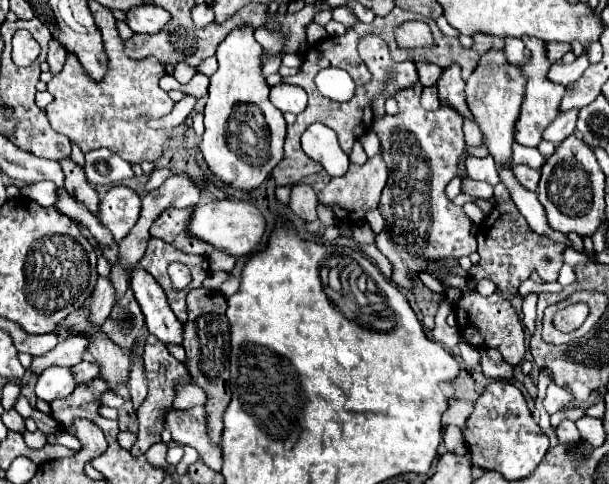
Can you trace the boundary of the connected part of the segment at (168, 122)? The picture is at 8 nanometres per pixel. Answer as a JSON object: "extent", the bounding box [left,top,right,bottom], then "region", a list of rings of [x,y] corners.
{"extent":[151,94,196,130],"region":[[[185,94],[185,97],[175,104],[175,108],[173,108],[171,114],[167,114],[167,116],[163,116],[163,118],[151,122],[151,126],[161,128],[161,130],[171,130],[171,128],[183,124],[183,120],[191,114],[191,110],[194,109],[196,102],[196,97]]]}

